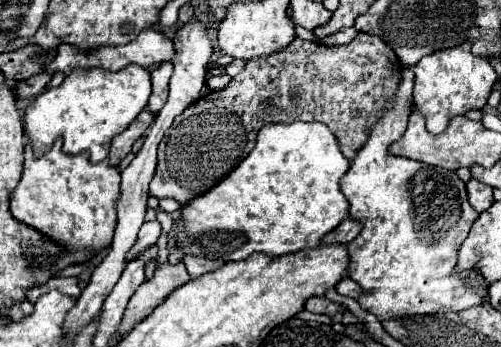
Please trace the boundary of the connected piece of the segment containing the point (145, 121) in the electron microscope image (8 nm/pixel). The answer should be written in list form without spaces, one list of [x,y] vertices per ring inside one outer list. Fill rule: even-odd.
[[[141,111],[137,115],[137,119],[119,135],[113,137],[111,141],[111,151],[109,151],[109,165],[111,167],[117,167],[129,153],[131,153],[131,147],[133,143],[147,131],[147,127],[153,123],[155,115],[149,113],[149,111]]]

